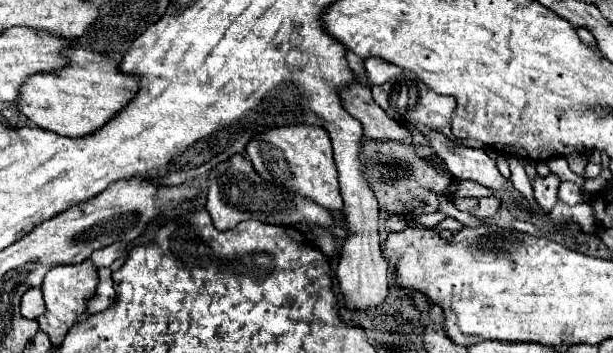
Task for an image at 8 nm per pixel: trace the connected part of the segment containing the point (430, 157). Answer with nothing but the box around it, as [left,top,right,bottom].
[341,83,445,169]

